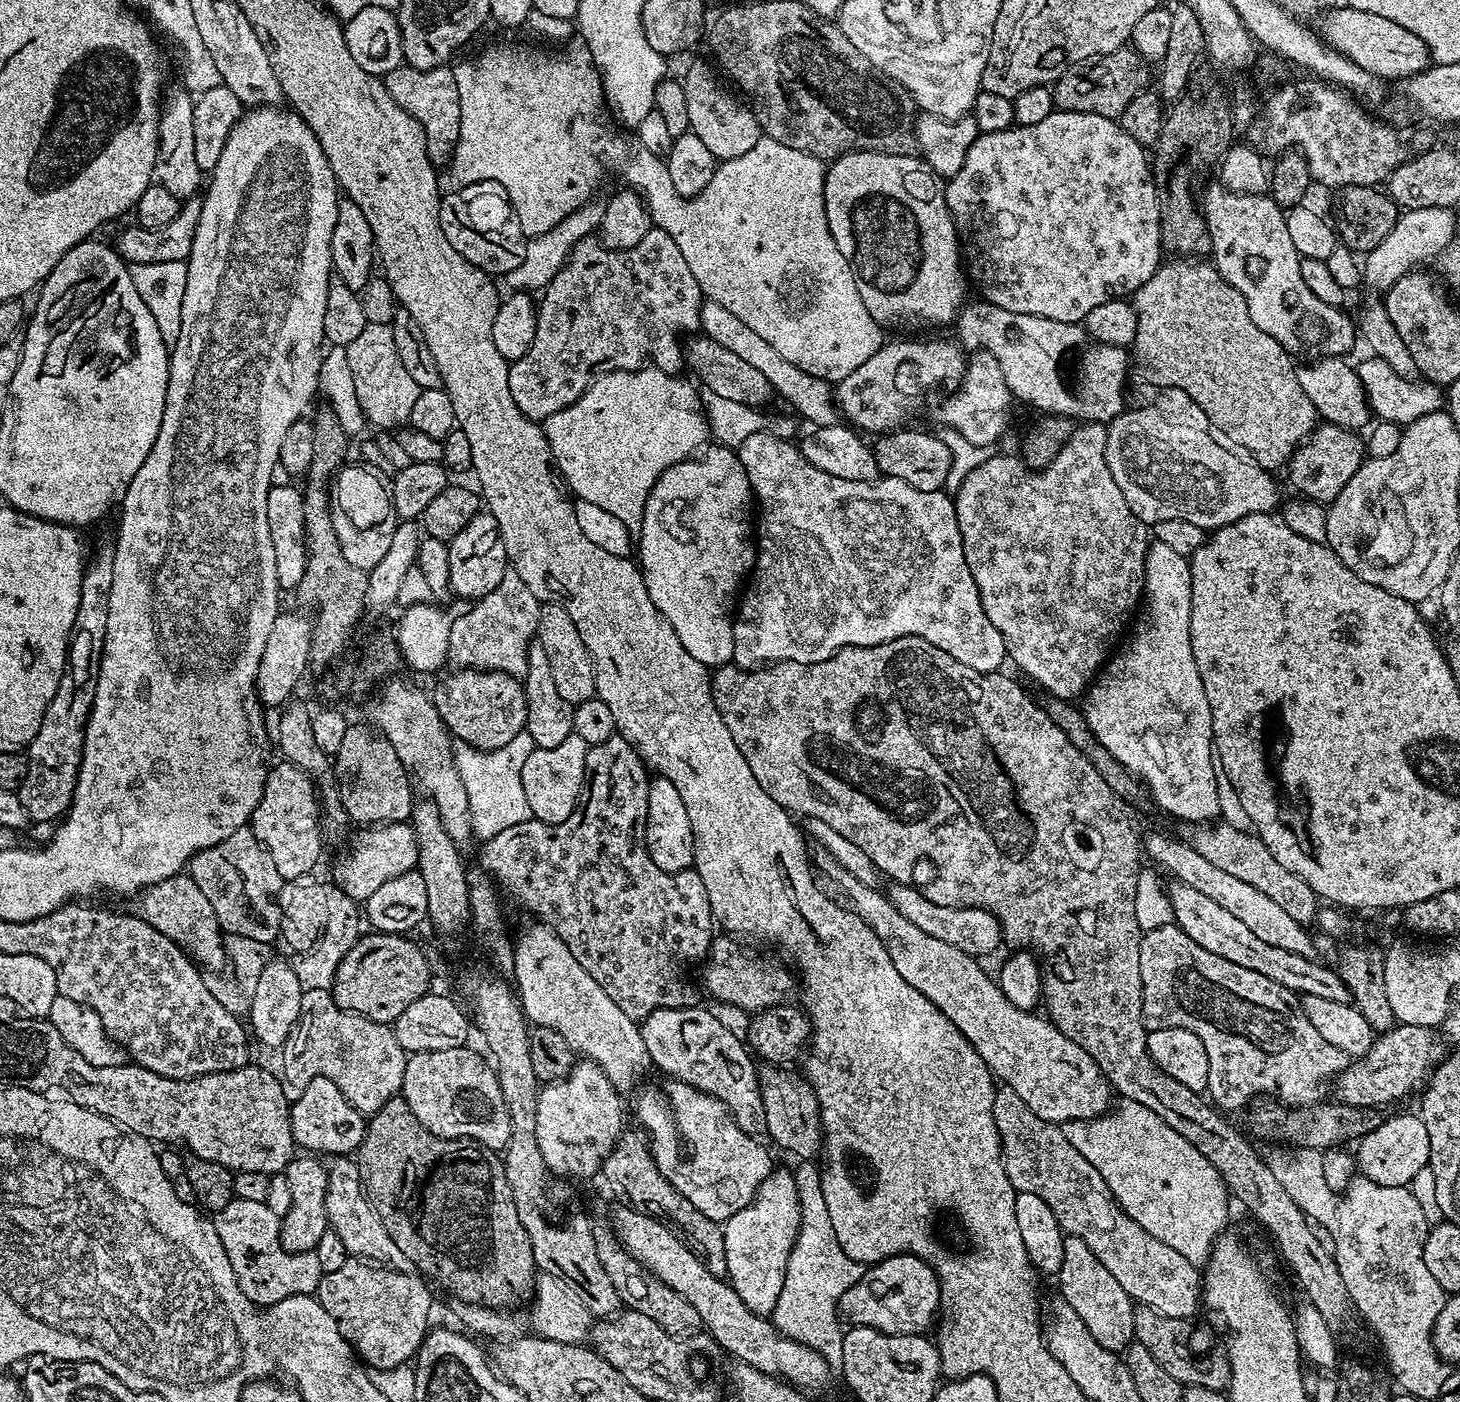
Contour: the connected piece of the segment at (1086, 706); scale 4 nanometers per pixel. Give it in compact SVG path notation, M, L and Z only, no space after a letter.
M1153 539L1149 543L1148 552L1144 555L1142 577L1144 609L1136 625L1135 620L1131 625L1132 637L1128 645L1120 653L1117 651L1093 679L1083 697L1082 711L1096 741L1123 766L1125 773L1131 774L1142 784L1144 780L1153 802L1166 815L1184 820L1180 822L1212 822L1221 815L1217 788L1218 764L1214 759L1210 702L1206 702L1206 690L1202 690L1202 678L1190 646L1188 562L1189 557L1162 546L1162 542Z

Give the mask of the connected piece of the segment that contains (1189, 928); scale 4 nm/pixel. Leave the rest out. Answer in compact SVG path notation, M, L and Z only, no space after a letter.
M1174 882L1168 889L1168 901L1174 914L1173 921L1176 926L1198 943L1203 949L1209 950L1212 954L1226 958L1227 961L1234 962L1235 965L1244 966L1248 970L1255 970L1258 974L1263 974L1272 981L1285 983L1295 976L1308 976L1316 983L1320 984L1322 994L1328 999L1336 1002L1349 1004L1352 1001L1352 994L1339 973L1335 969L1324 968L1312 961L1309 957L1290 954L1289 951L1281 950L1264 942L1262 938L1255 937L1244 922L1239 921L1234 914L1222 908L1216 902L1211 901L1206 895L1201 894L1193 887Z

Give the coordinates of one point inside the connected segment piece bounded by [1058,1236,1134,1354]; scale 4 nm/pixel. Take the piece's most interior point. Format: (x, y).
(1106, 1310)

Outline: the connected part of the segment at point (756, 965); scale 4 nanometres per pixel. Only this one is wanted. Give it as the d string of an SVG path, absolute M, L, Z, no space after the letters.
M717 939L713 943L710 959L706 964L708 969L704 972L704 984L708 987L709 994L724 1004L732 1003L745 1008L748 1014L755 1014L766 1008L775 1009L780 1004L779 1000L787 994L787 988L792 982L791 978L778 968L766 972L762 963L740 952L739 946L732 941L735 939L724 939L728 940Z

